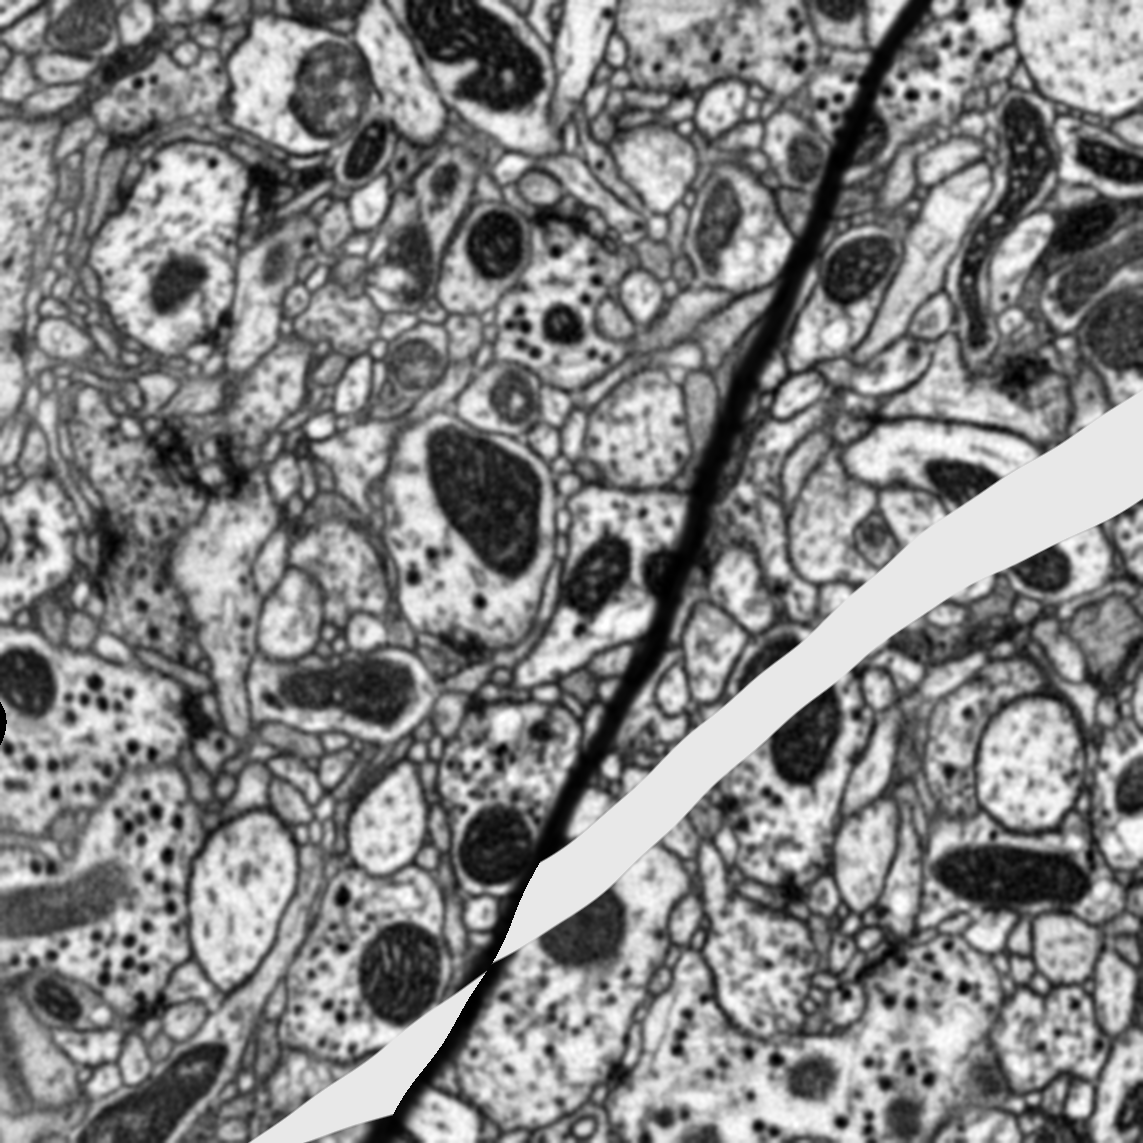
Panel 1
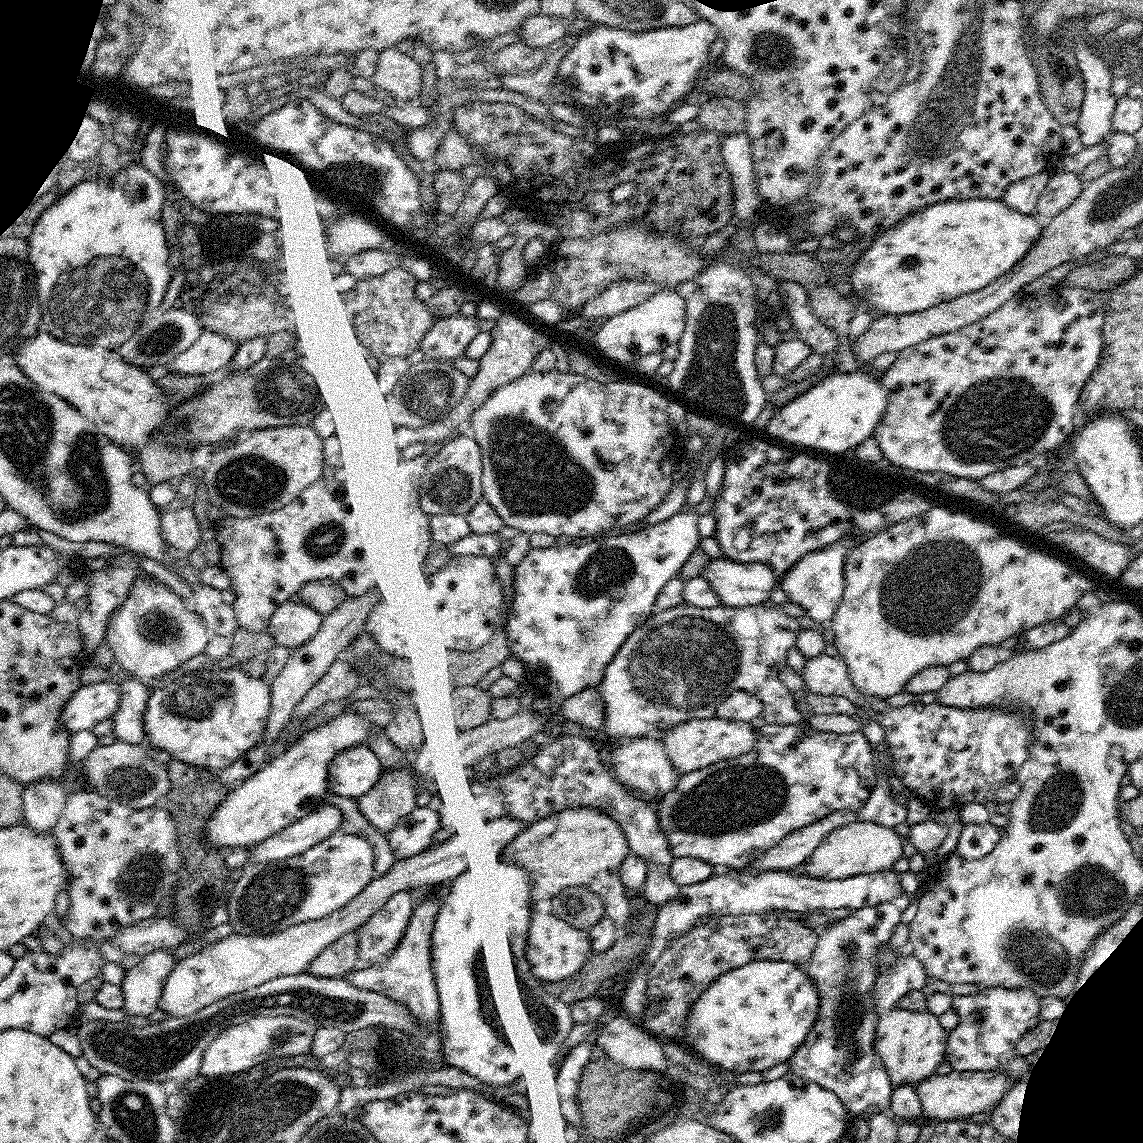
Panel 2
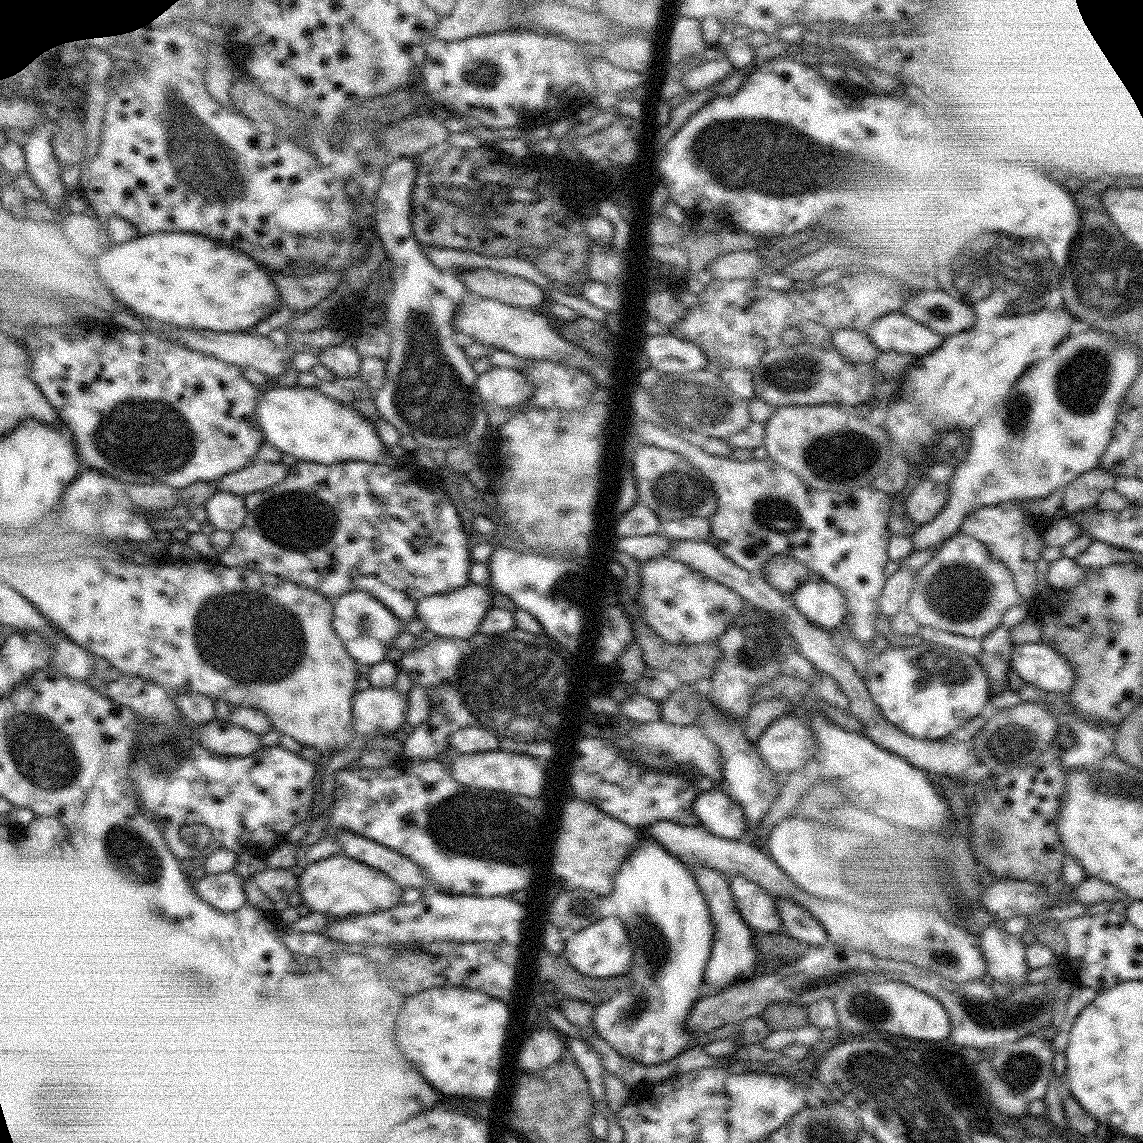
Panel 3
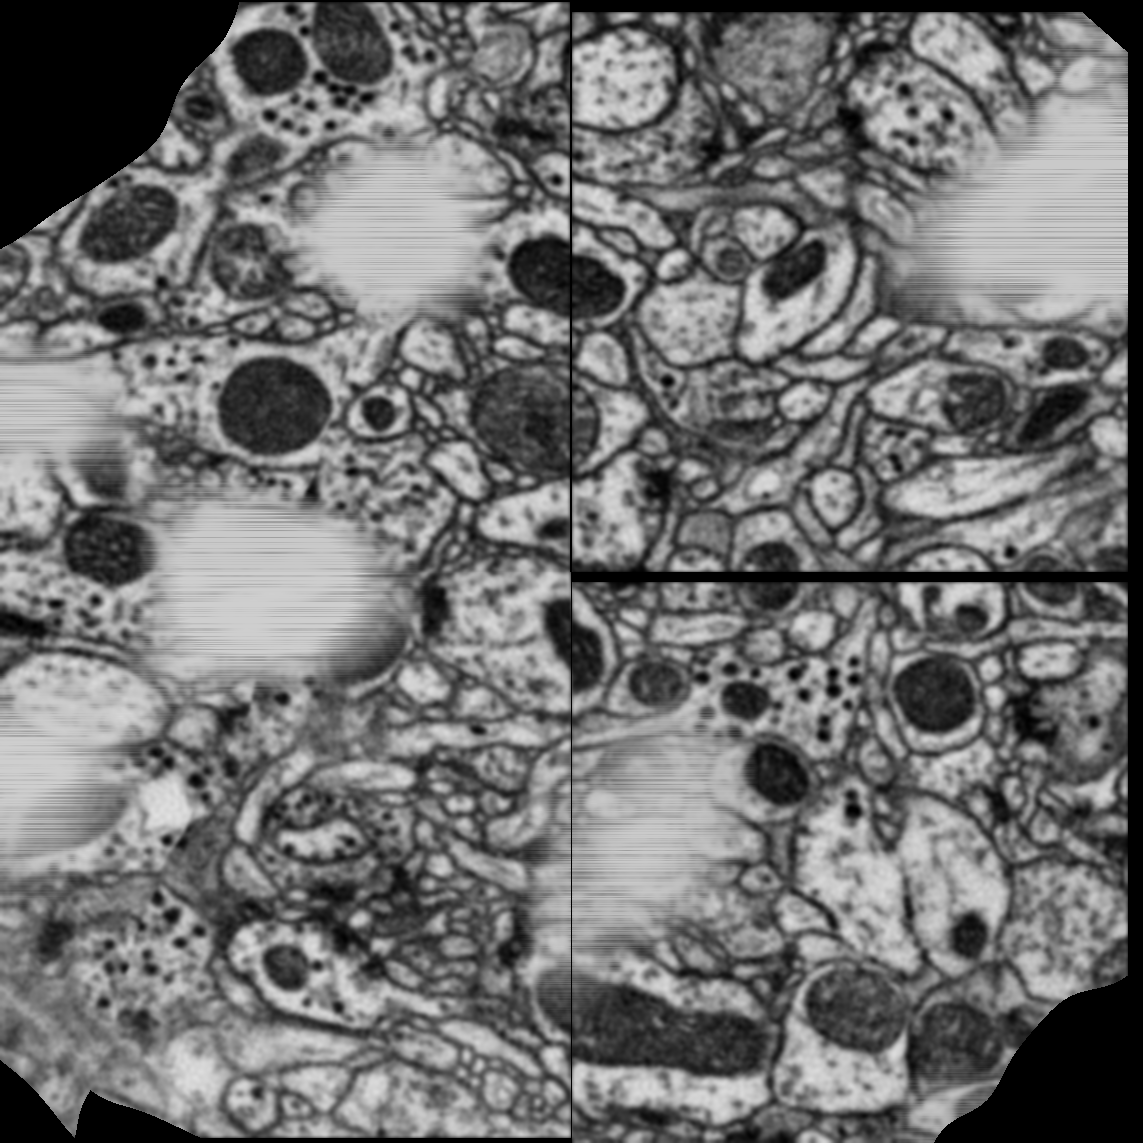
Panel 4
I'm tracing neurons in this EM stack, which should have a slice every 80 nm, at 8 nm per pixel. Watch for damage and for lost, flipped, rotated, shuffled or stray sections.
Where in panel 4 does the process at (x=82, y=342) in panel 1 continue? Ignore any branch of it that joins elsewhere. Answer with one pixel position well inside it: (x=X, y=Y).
(x=499, y=1092)

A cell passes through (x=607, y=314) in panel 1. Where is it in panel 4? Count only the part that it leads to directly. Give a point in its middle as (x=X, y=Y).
(x=764, y=644)

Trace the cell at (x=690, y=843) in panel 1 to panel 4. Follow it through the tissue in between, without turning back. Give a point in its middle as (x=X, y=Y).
(x=429, y=344)

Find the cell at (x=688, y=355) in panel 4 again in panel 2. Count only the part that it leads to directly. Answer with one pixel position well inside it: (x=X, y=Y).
(x=579, y=846)

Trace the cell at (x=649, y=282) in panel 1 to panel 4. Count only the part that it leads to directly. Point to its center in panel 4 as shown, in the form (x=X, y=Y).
(x=812, y=630)

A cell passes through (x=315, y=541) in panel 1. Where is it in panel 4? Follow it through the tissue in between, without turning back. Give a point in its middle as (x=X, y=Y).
(x=480, y=702)

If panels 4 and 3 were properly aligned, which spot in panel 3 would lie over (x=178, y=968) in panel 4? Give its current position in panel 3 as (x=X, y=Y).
(x=376, y=28)

